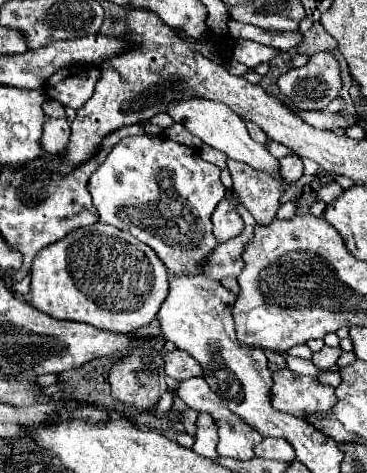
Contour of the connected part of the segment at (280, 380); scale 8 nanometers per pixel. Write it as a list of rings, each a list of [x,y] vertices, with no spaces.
[[[291,369],[271,371],[271,399],[277,411],[285,411],[297,417],[329,411],[335,405],[335,389],[323,385],[317,377],[297,375]]]

